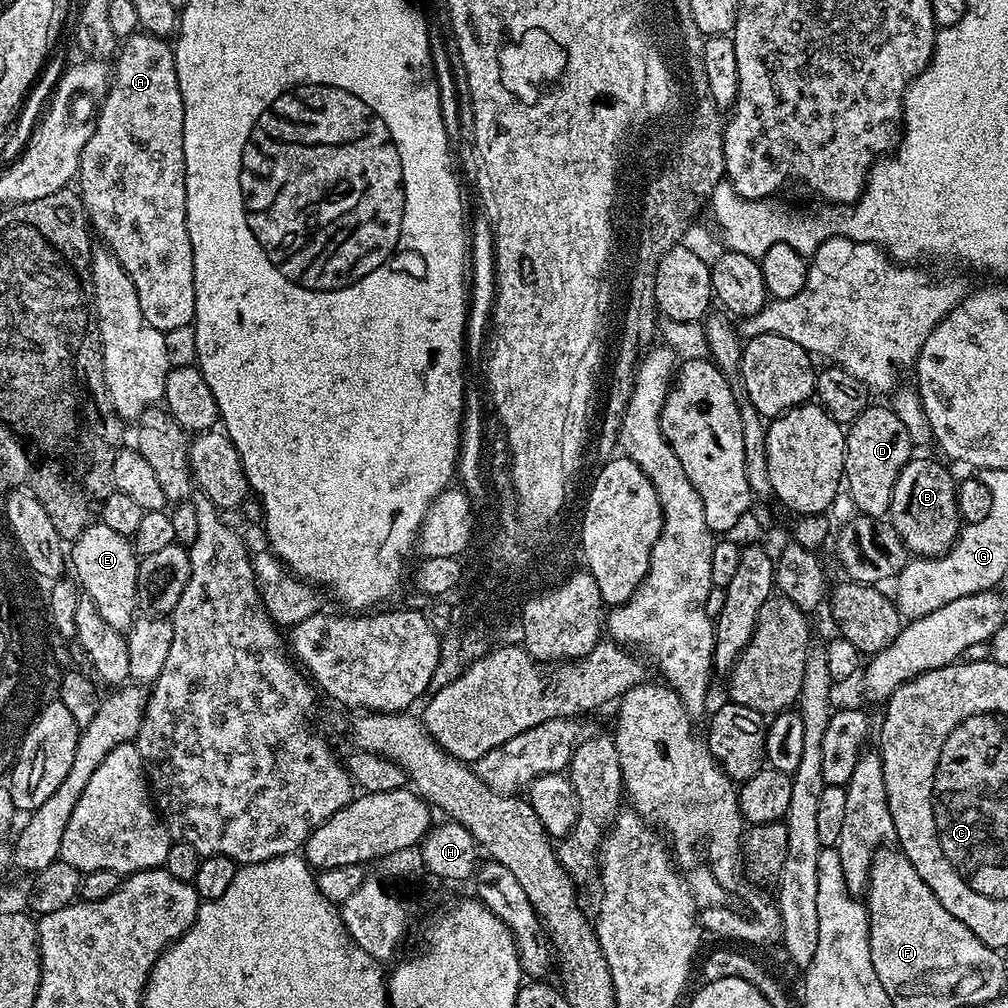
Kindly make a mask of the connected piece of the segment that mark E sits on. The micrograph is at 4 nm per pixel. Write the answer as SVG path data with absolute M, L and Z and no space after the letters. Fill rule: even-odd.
M93 522L71 545L70 568L76 571L74 576L82 589L83 595L89 596L94 602L98 614L102 614L102 618L106 618L106 622L110 622L110 626L114 626L114 630L127 633L128 629L132 627L133 620L138 615L138 601L136 598L136 591L138 590L138 557L135 550L132 549L131 539L110 530L110 526Z

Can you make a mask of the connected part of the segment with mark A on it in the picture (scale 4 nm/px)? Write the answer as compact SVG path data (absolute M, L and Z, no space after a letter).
M137 31L127 37L114 60L114 75L108 88L108 95L99 105L100 117L95 117L95 126L90 140L81 150L80 169L78 175L78 191L84 204L84 215L88 217L91 231L101 236L103 247L113 252L122 262L126 274L130 274L130 282L134 282L134 290L138 290L138 306L142 306L142 314L146 314L146 322L159 332L187 328L196 319L196 295L194 294L194 250L190 242L190 230L186 218L186 162L184 161L184 107L182 94L178 86L176 73L176 53L173 45L163 36L150 36L147 32Z

